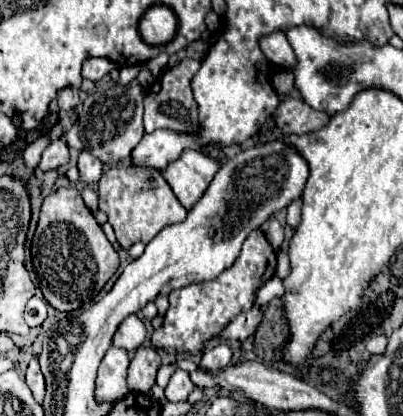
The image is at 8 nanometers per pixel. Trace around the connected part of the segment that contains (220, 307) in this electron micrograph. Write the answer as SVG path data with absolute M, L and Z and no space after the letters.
M259 229L251 231L251 235L245 239L241 247L241 255L237 257L237 261L219 277L211 281L191 283L183 289L175 289L173 293L169 293L171 305L163 317L163 327L151 333L151 345L155 349L163 349L169 355L203 355L203 347L207 341L219 337L225 325L229 325L229 321L253 307L257 289L275 275L275 267L277 253Z

